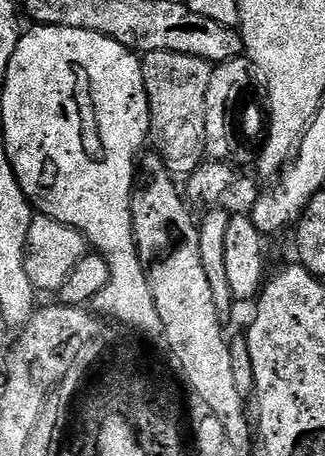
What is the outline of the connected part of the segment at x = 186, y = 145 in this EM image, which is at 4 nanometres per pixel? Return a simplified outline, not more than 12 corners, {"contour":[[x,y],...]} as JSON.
{"contour":[[141,58],[150,137],[171,174],[206,157],[211,62]]}

